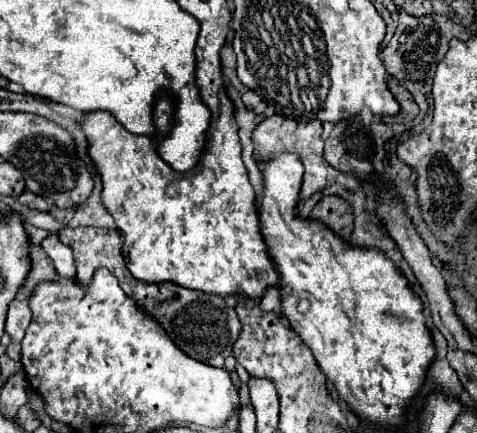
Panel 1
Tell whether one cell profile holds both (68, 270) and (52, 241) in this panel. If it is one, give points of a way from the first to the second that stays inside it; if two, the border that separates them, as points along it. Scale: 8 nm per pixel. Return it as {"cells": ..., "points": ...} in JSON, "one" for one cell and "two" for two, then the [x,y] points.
{"cells":"one","points":[[68,261],[52,252]]}

